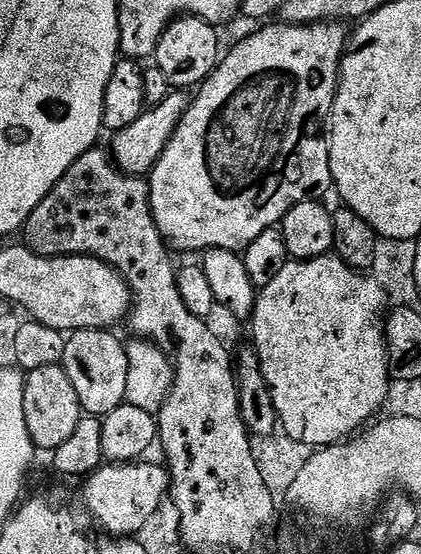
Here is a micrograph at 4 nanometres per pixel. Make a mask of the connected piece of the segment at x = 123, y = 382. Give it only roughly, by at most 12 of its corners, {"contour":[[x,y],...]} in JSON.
{"contour":[[111,330],[71,332],[63,369],[81,412],[124,404],[125,340]]}

